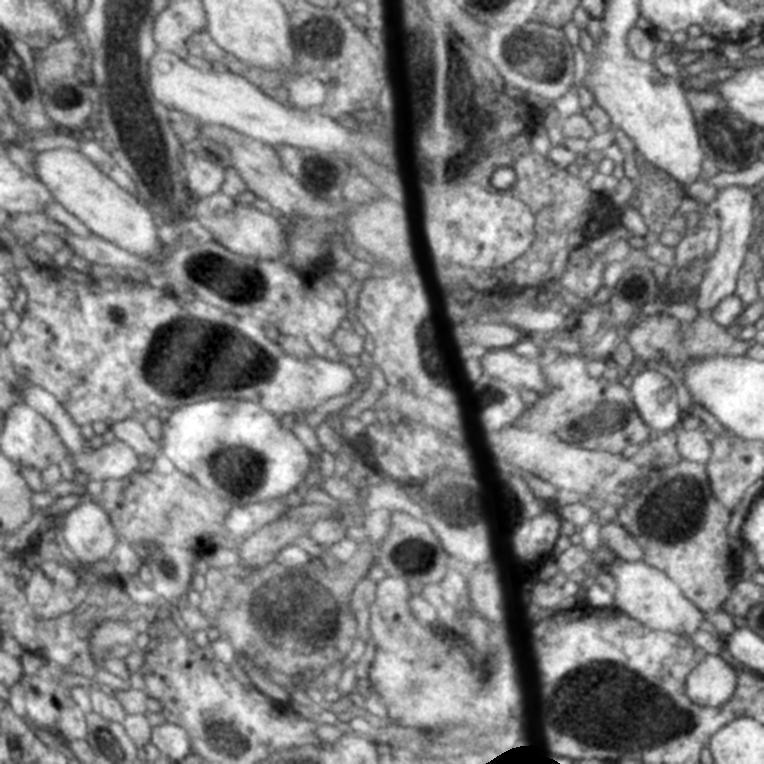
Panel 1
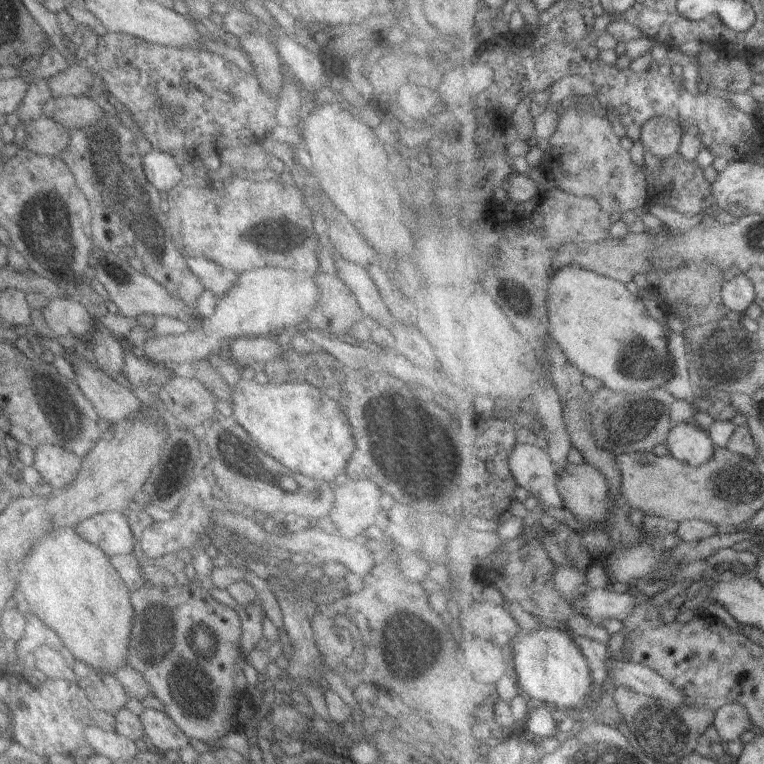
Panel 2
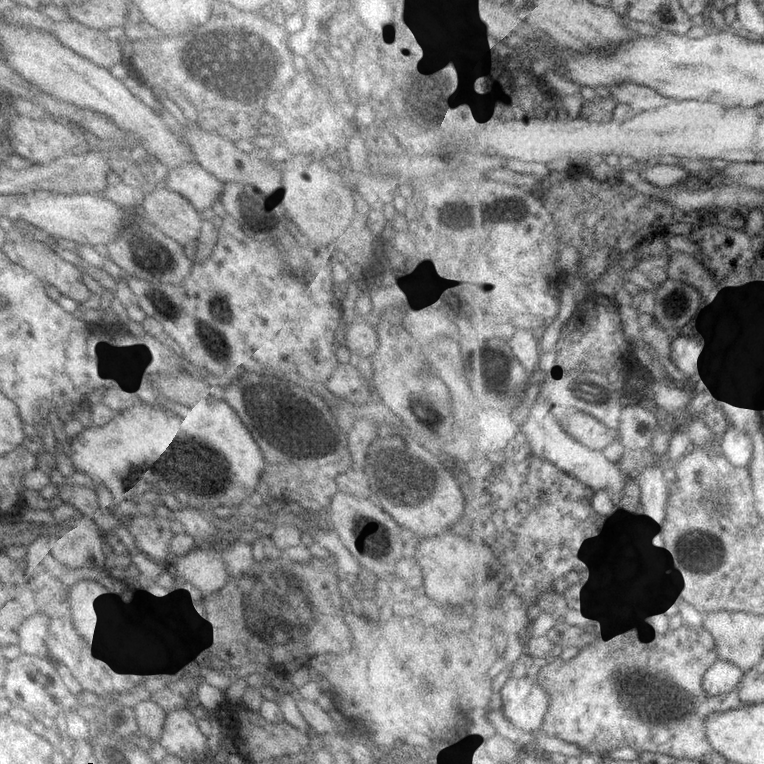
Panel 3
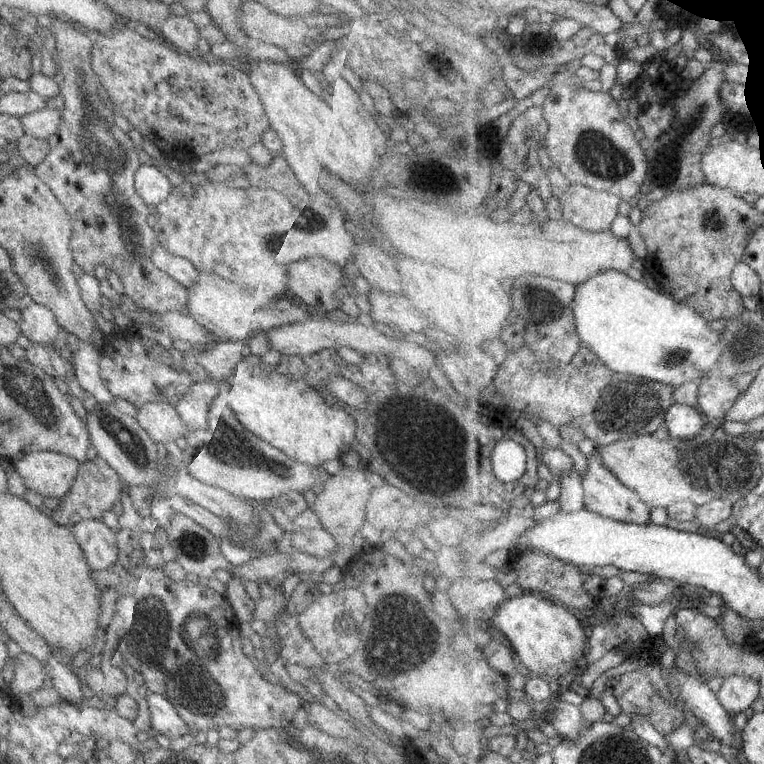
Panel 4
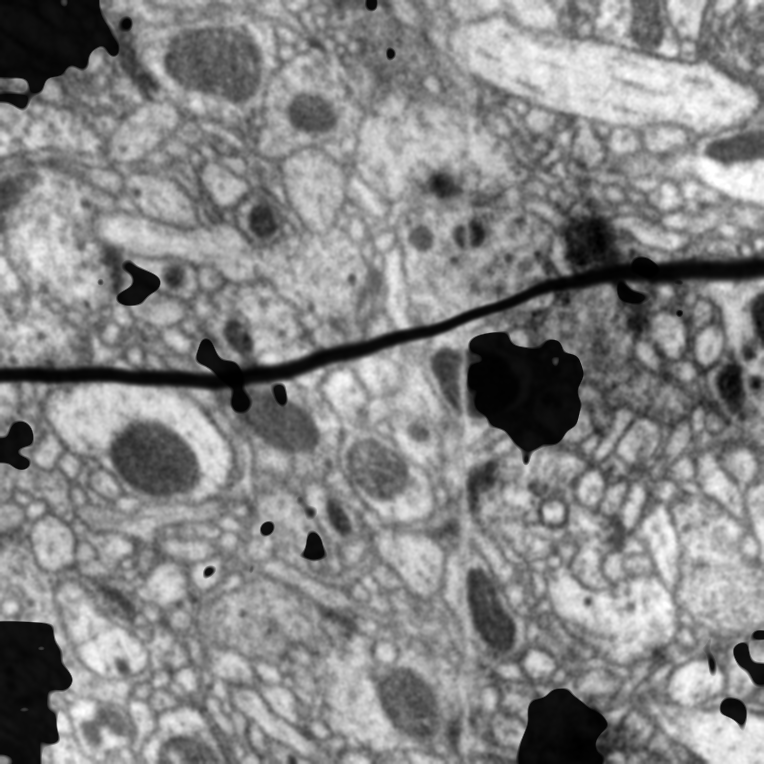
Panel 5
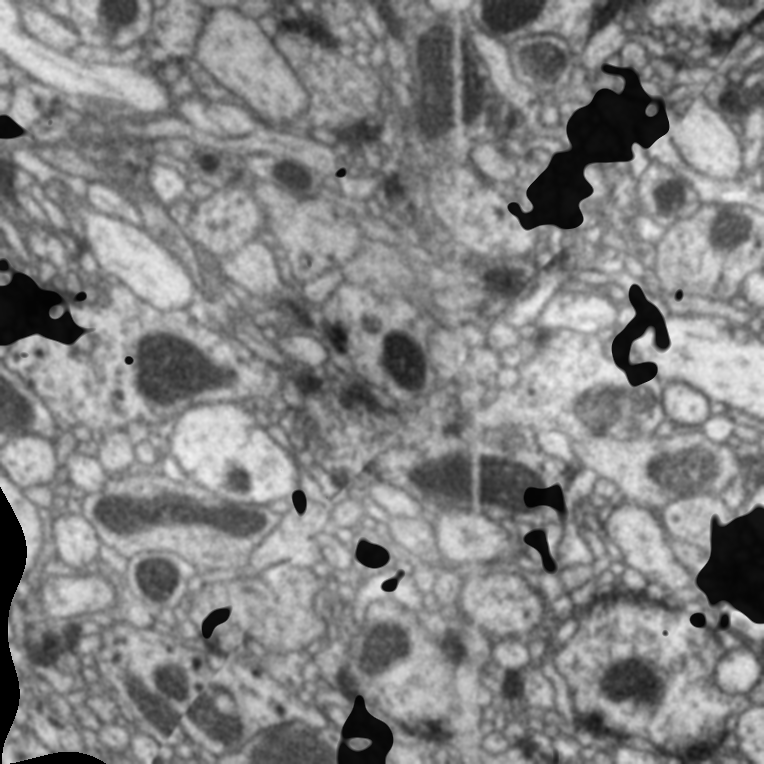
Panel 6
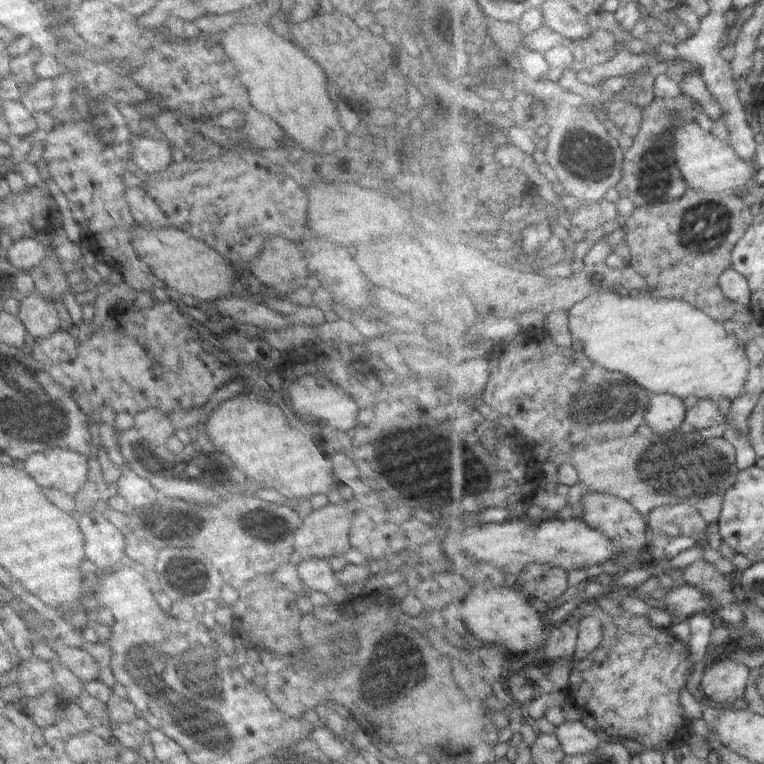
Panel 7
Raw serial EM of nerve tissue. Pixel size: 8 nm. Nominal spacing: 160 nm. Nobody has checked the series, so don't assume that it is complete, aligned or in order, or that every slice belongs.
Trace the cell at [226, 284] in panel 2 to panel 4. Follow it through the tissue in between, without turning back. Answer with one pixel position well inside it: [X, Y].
[180, 270]

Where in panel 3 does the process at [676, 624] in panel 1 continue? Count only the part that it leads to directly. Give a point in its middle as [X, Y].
[741, 636]

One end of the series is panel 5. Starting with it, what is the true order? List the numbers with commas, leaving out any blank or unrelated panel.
5, 3, 1, 6, 7, 4, 2

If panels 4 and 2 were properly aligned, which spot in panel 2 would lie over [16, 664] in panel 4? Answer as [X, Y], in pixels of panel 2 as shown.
[22, 649]

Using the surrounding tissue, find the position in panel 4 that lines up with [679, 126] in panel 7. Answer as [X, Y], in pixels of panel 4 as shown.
[695, 124]

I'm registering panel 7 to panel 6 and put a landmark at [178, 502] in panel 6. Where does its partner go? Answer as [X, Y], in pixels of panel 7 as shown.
[197, 503]

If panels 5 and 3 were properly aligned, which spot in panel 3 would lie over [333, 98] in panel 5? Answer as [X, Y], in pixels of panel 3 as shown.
[320, 102]

